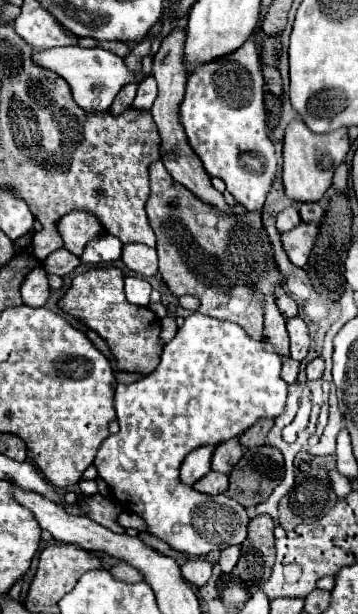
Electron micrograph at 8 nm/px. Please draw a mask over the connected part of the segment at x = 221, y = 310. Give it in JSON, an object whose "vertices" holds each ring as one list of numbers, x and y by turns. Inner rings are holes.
{"vertices":[[158,160,150,166,150,198,146,202,146,214,148,214,148,222,156,234,156,252,158,252,158,258,160,258,160,274,166,282,166,286,170,288,170,292,174,296,184,296,184,294,192,294,196,298,200,298,200,308,198,312,202,312,204,316,212,316,212,318,218,318,218,320,230,320,230,322,236,322,238,326,244,328,244,332,252,338,252,340,262,340,262,328,264,328,264,300,268,296,274,296,276,288,284,284,284,278,274,262,274,252,272,252,272,244,270,244,270,238,262,226,262,210,258,212,242,212,242,214,236,214,236,212,224,212,224,210,218,210,216,206,212,204,206,204,202,200,198,200,188,188,184,188,182,184,174,182,174,178,168,174,168,170,164,168,164,164]]}

